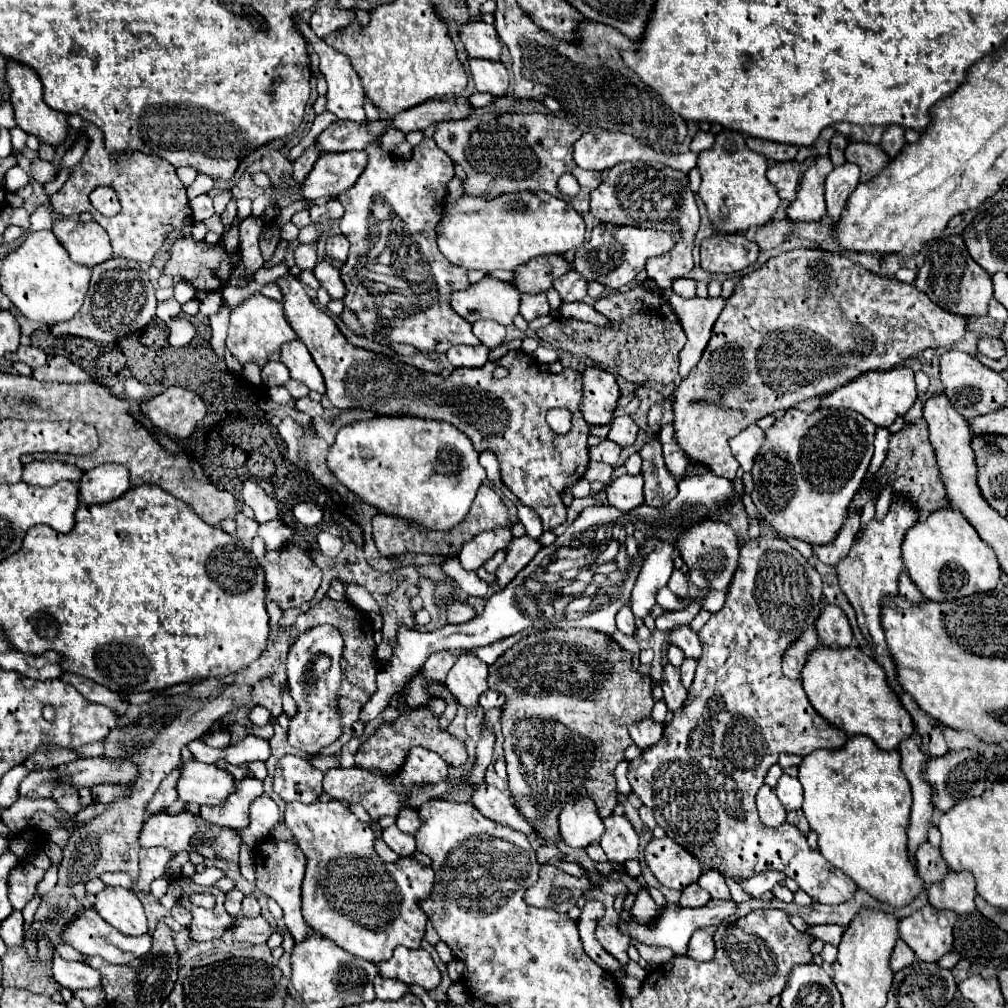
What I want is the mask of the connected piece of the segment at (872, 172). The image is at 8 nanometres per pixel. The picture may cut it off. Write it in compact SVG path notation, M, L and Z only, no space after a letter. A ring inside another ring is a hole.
M850 143L846 149L846 161L860 167L860 183L870 183L890 163L886 153L878 145L870 143Z

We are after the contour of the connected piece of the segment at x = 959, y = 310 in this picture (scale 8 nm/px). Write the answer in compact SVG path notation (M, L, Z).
M946 235L932 241L926 249L926 261L920 267L914 285L924 291L938 307L960 317L986 317L992 299L992 277L970 257L962 235Z

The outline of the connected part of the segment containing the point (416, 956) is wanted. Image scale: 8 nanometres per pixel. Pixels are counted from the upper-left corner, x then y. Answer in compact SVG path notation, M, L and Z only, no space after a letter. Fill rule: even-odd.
M394 949L392 959L378 963L380 975L398 979L408 985L422 985L426 991L436 989L440 983L440 971L432 961L430 953L424 949Z

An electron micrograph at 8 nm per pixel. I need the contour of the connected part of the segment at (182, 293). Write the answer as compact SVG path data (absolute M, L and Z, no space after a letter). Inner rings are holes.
M180 281L176 287L174 287L174 299L178 301L178 303L186 303L186 301L190 301L190 299L194 299L196 297L196 291L190 287L190 285L186 285L184 281Z

